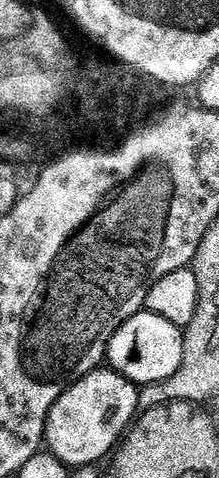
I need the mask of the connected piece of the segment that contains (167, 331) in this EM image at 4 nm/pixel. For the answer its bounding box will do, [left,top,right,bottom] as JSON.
[107,310,185,387]

